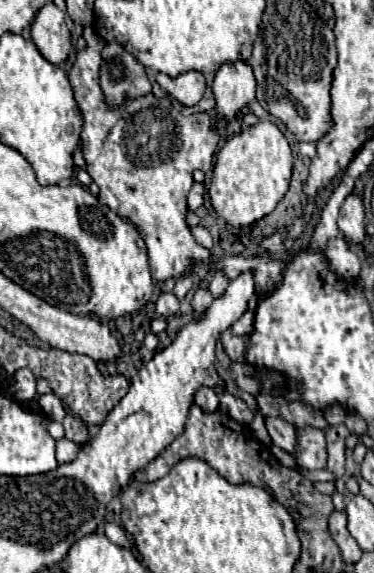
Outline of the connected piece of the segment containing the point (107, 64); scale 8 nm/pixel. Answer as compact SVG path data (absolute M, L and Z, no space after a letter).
M111 42L103 48L101 88L109 104L123 104L127 98L151 92L151 82L143 64L135 60L121 44Z

